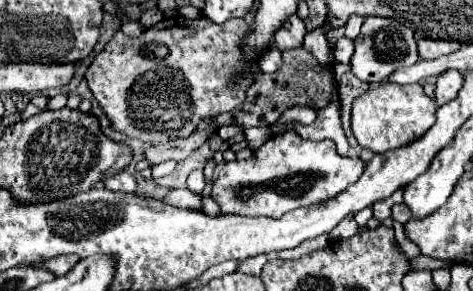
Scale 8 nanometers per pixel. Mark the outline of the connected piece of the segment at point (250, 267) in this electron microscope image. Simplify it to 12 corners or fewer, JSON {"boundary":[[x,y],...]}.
{"boundary":[[265,255],[245,259],[237,271],[247,275],[261,275]]}

